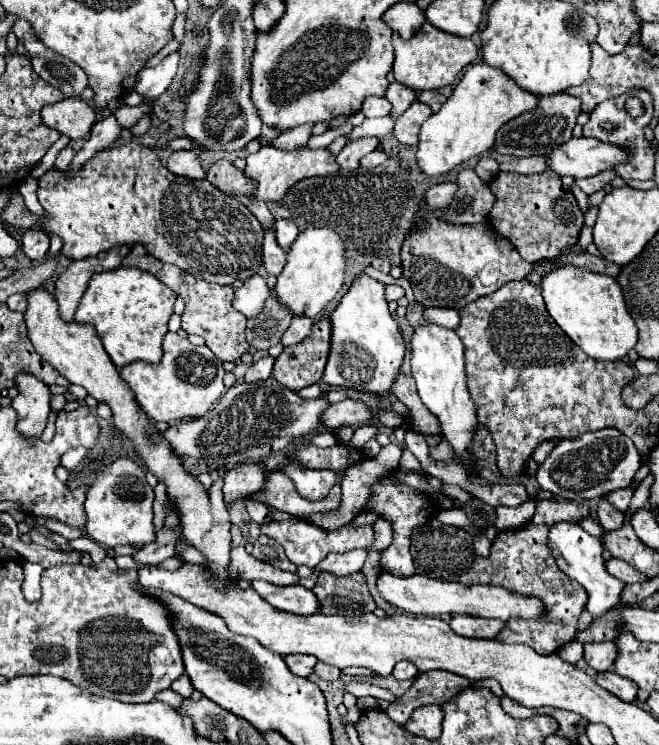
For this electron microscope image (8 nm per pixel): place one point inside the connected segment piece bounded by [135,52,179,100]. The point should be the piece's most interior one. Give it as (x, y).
(152, 82)

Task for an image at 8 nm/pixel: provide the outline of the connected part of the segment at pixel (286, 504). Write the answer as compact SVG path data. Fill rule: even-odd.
M271 472L269 478L267 478L267 484L265 484L267 492L261 492L261 494L253 494L249 500L259 500L281 512L287 512L291 516L299 516L299 518L305 518L309 514L315 514L315 512L331 512L339 506L339 500L341 500L341 486L335 484L331 494L321 500L321 502L311 502L311 500L305 500L301 498L295 490L293 490L293 482L283 476L281 472Z

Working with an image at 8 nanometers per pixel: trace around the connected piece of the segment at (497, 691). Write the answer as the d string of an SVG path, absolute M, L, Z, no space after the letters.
M494 679L476 681L472 684L472 686L475 688L487 688L500 698L505 696L505 693L503 692L500 684Z

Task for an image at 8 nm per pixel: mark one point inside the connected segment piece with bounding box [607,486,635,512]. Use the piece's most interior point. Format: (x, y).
(620, 499)

